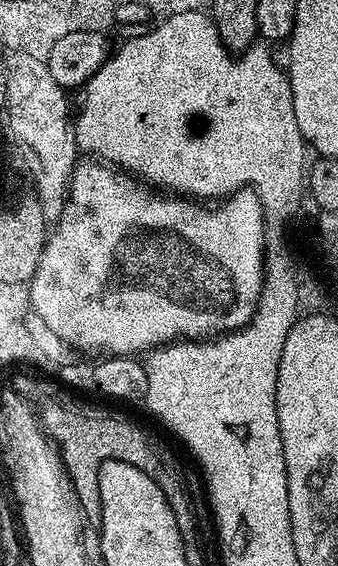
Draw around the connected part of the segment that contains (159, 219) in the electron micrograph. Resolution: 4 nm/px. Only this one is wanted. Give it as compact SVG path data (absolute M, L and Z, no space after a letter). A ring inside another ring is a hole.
M88 161L92 163L77 162L75 171L72 172L72 182L68 185L68 202L65 205L59 222L55 224L56 232L49 234L44 241L44 252L38 261L38 269L34 273L34 277L27 284L28 302L31 308L36 311L38 317L42 319L48 331L61 343L67 343L69 348L80 351L97 351L97 356L111 357L113 355L127 355L129 357L140 357L145 353L151 352L157 347L165 346L169 343L177 341L199 341L202 339L210 339L217 335L226 335L229 331L238 331L247 325L252 319L252 315L256 311L256 306L260 300L260 295L264 291L264 265L266 262L266 240L264 238L264 210L262 209L262 201L251 189L243 191L235 191L233 195L229 195L219 205L205 205L200 201L193 201L188 197L173 197L168 193L157 193L151 186L145 185L143 182L137 181L133 176L125 173L123 170L117 169L111 165L105 165L100 161Z

